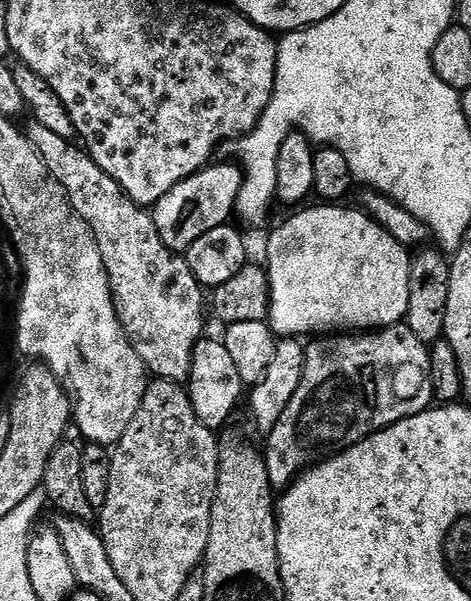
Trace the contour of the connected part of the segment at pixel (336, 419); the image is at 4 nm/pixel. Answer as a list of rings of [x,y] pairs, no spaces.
[[[405,323],[391,325],[389,329],[379,329],[377,331],[367,332],[365,335],[326,335],[321,339],[314,339],[311,345],[305,346],[306,362],[304,363],[304,371],[300,379],[300,387],[296,387],[296,395],[292,395],[292,399],[288,399],[288,407],[284,407],[284,415],[280,415],[280,419],[272,427],[270,433],[265,438],[266,449],[264,448],[264,456],[266,458],[266,471],[271,486],[275,490],[282,491],[289,487],[297,478],[302,476],[307,469],[334,457],[338,453],[342,453],[348,447],[352,447],[356,443],[360,443],[364,439],[368,439],[372,434],[379,433],[382,429],[386,429],[389,425],[400,423],[404,419],[408,419],[417,413],[423,413],[425,409],[431,408],[434,389],[430,386],[430,359],[431,354],[426,353],[427,346],[420,339],[416,339],[416,335],[412,335],[412,331]]]

